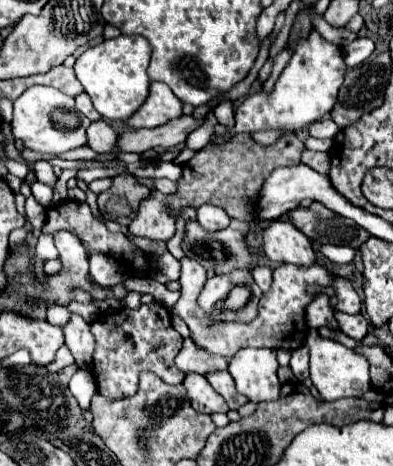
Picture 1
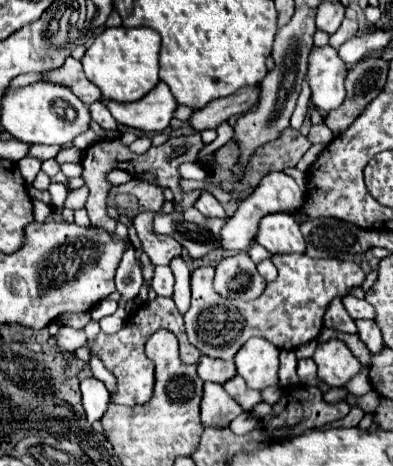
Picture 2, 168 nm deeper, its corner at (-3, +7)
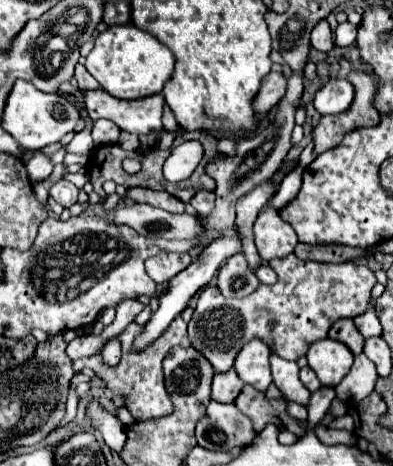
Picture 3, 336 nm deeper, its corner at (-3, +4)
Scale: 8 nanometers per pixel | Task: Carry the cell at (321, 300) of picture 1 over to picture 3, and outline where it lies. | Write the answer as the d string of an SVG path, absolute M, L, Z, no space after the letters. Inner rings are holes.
M338 319L330 327L328 337L346 343L354 355L358 355L362 351L362 347L364 347L364 337L360 335L360 331L356 329L356 325L354 325L352 319Z

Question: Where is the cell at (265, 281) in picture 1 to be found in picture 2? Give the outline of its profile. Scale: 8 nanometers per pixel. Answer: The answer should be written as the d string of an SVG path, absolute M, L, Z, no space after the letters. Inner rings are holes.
M270 260L260 262L260 264L258 264L258 272L260 272L260 276L262 276L266 282L272 282L272 280L278 276L278 270L276 270L276 266L274 266Z

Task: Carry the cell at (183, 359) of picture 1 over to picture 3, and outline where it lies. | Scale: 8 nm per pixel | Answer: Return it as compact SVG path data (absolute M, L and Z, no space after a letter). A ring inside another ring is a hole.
M234 369L226 373L216 373L214 383L212 383L212 399L220 403L234 403L236 395L242 391L244 383L236 375Z

